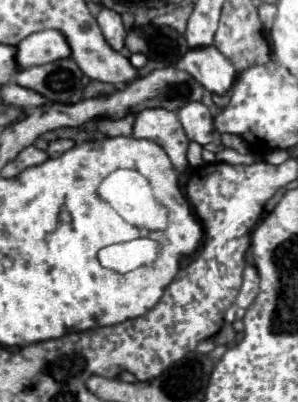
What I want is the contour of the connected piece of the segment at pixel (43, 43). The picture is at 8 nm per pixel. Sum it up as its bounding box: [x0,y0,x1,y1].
[18,30,70,68]

